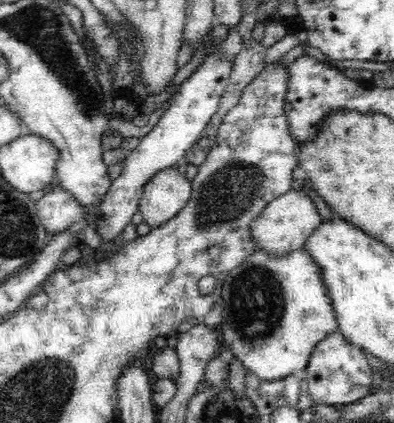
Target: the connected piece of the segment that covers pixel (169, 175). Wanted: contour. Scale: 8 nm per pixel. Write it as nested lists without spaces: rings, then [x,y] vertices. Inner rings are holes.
[[[176,167],[164,168],[150,177],[139,199],[139,211],[151,228],[176,216],[191,197],[191,181]]]

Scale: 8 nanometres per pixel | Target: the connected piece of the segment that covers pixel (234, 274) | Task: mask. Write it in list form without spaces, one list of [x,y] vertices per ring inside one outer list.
[[[303,247],[274,258],[254,250],[227,274],[219,288],[222,300],[222,334],[240,362],[259,380],[286,379],[306,370],[314,349],[338,328],[335,311],[319,276],[319,266]]]

